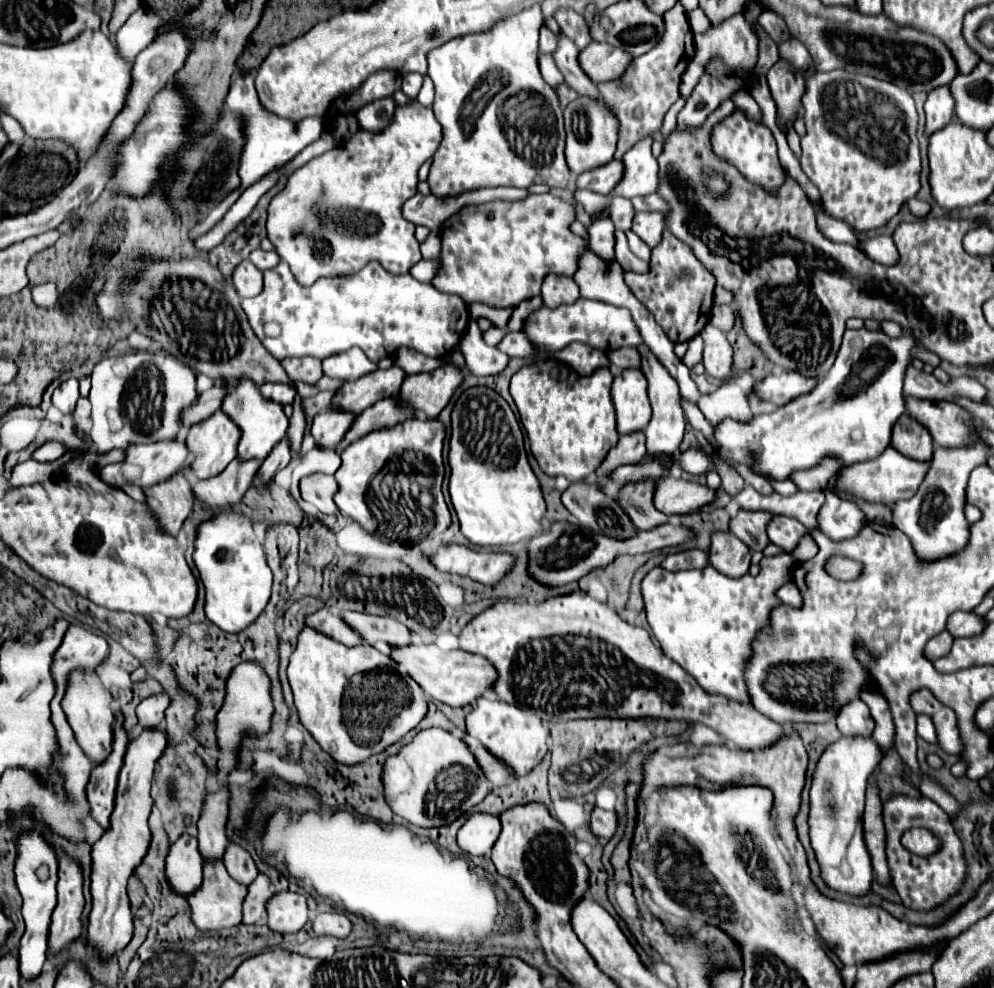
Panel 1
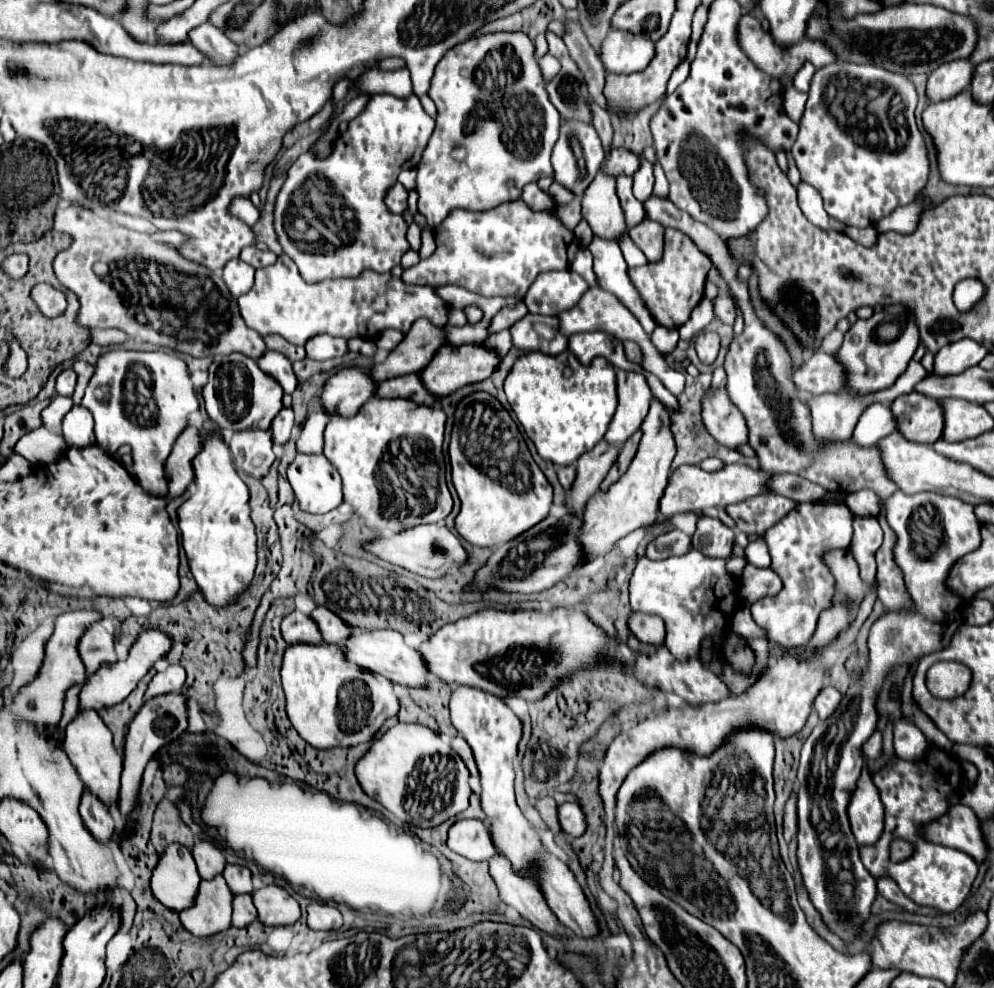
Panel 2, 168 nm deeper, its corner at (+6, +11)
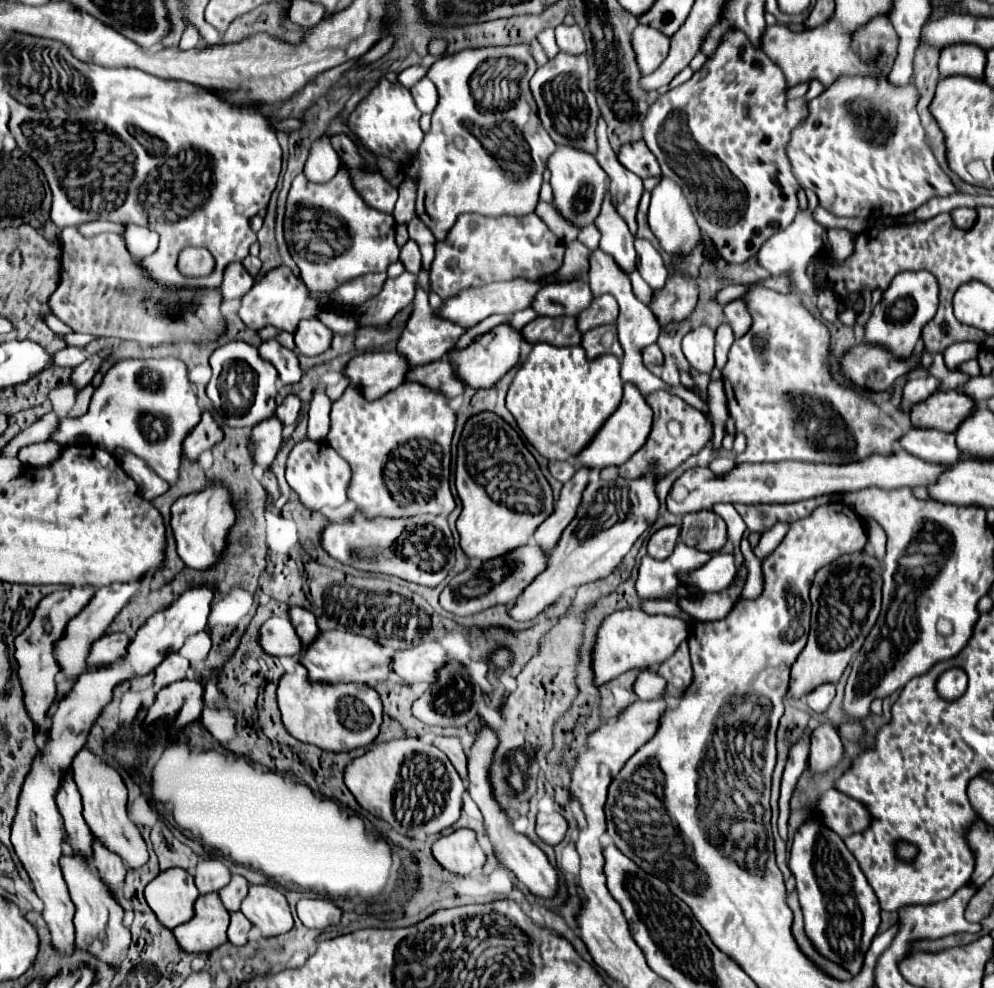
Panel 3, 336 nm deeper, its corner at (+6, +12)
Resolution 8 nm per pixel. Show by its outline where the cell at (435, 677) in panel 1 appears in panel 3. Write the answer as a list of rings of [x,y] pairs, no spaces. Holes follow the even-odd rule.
[[[346,630],[320,632],[314,638],[314,642],[304,648],[304,654],[300,656],[300,664],[306,666],[310,682],[328,682],[328,684],[338,684],[338,682],[376,684],[388,680],[388,676],[392,674],[390,658],[384,654],[378,642]]]

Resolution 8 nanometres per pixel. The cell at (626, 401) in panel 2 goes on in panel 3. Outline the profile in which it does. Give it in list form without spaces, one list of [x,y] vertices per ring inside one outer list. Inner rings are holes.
[[[624,384],[624,398],[620,406],[608,418],[608,422],[604,422],[596,438],[592,438],[592,442],[576,456],[578,468],[604,470],[608,466],[622,466],[624,462],[628,462],[628,458],[632,458],[632,454],[636,454],[636,450],[644,446],[644,440],[650,434],[650,426],[652,426],[652,410],[646,404],[646,398],[636,390],[636,386]]]

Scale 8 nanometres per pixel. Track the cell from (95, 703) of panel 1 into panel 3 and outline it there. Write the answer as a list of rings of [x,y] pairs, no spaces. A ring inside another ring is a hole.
[[[88,750],[78,752],[78,756],[72,762],[72,774],[74,774],[74,782],[78,786],[78,792],[82,796],[84,820],[86,820],[88,828],[92,830],[94,838],[100,840],[104,844],[104,848],[116,852],[116,856],[120,856],[128,868],[144,866],[148,862],[146,842],[140,836],[134,822],[128,818],[128,812],[126,812],[128,794],[126,794],[126,786],[124,786],[120,774],[112,766],[106,766],[98,756],[94,756]]]

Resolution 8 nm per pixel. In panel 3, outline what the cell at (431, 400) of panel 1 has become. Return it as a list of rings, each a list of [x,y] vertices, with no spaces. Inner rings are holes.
[[[504,322],[496,328],[492,328],[490,332],[486,332],[484,336],[476,338],[476,342],[472,346],[468,346],[466,350],[458,350],[458,352],[450,352],[450,360],[456,366],[456,372],[460,374],[460,378],[472,386],[472,388],[490,388],[494,386],[510,368],[514,368],[520,360],[520,346],[524,344],[524,336],[520,330],[512,328],[510,322]]]

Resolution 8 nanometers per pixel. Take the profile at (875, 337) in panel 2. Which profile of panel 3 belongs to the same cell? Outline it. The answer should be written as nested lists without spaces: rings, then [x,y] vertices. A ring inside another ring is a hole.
[[[926,270],[905,271],[896,275],[890,288],[898,288],[898,294],[884,292],[878,306],[874,306],[874,314],[866,322],[866,342],[882,344],[884,348],[892,350],[898,358],[906,358],[912,354],[916,342],[920,340],[920,332],[928,320],[934,318],[938,310],[938,282],[936,276]]]

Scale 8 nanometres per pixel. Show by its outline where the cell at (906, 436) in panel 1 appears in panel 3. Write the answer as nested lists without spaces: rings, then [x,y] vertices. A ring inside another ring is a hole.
[[[936,392],[928,400],[916,404],[910,412],[912,424],[918,428],[938,428],[946,432],[956,432],[960,422],[972,414],[976,402],[966,392]]]

